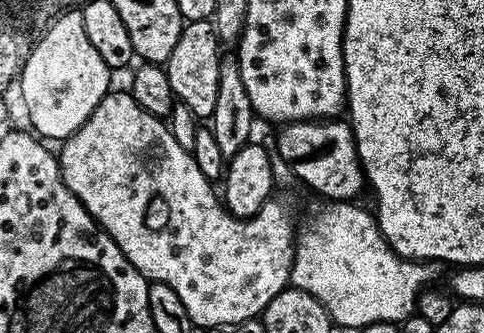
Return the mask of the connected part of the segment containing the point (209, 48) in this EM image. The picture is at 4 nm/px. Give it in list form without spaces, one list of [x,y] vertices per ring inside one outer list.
[[[212,20],[190,21],[182,28],[179,43],[175,43],[175,51],[171,51],[169,60],[164,66],[174,98],[182,101],[197,119],[202,117],[209,119],[215,111],[215,99],[219,94],[222,54]]]

